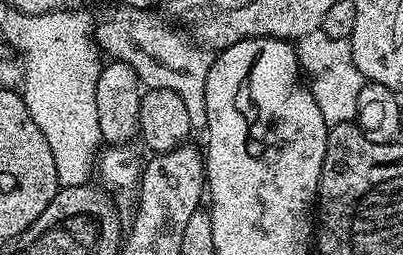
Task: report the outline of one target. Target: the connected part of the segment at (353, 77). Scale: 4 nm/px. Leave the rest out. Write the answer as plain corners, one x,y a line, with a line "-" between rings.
322,29
308,32
308,36
297,39
298,65
301,66
305,81
312,96
316,100
316,108
320,108
320,116
324,116
327,127
345,122
354,122
358,117
356,100
360,100
360,88
364,79
360,68
352,60
352,48
344,39
333,39

